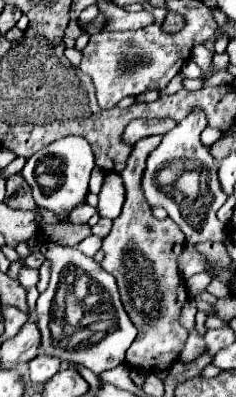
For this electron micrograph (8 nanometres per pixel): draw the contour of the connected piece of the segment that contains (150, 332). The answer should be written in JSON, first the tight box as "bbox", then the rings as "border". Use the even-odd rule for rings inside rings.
{"bbox":[100,135,188,373],"border":[[[150,135],[136,141],[130,157],[126,159],[126,167],[120,173],[126,187],[126,201],[122,213],[114,219],[112,231],[104,237],[102,249],[106,257],[100,263],[116,277],[124,309],[138,329],[134,343],[126,351],[126,363],[144,373],[170,369],[172,363],[180,357],[180,351],[188,339],[188,331],[180,325],[180,313],[188,293],[178,271],[178,257],[186,245],[186,239],[182,229],[172,219],[158,221],[152,217],[150,205],[140,189],[142,169],[146,167],[146,153],[156,149],[160,141],[162,135]]]}

